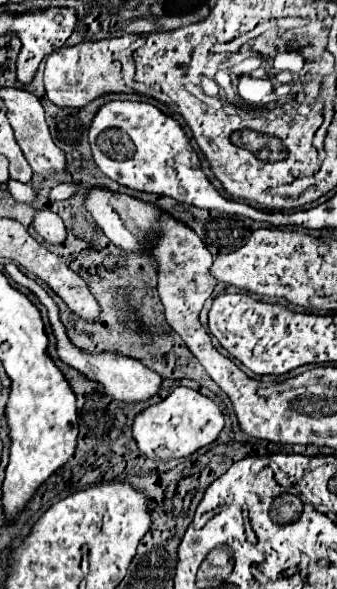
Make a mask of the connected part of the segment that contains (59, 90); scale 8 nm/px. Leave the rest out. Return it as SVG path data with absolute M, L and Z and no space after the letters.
M139 36L109 38L99 42L81 42L71 48L55 50L45 62L45 90L47 98L59 108L83 108L91 100L111 92L131 92L121 80L121 64L113 60L113 52L125 48L125 40L137 40Z

